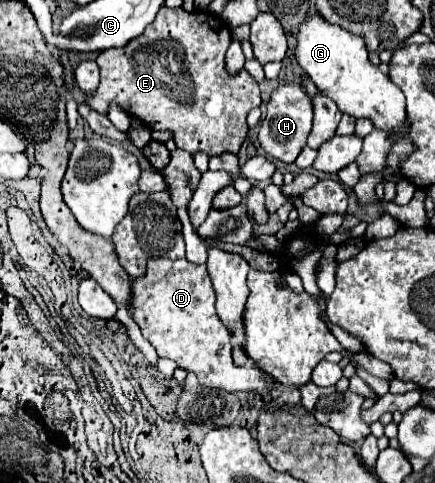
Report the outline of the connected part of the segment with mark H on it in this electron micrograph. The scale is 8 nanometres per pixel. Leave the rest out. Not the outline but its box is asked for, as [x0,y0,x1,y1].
[258,84,312,164]

